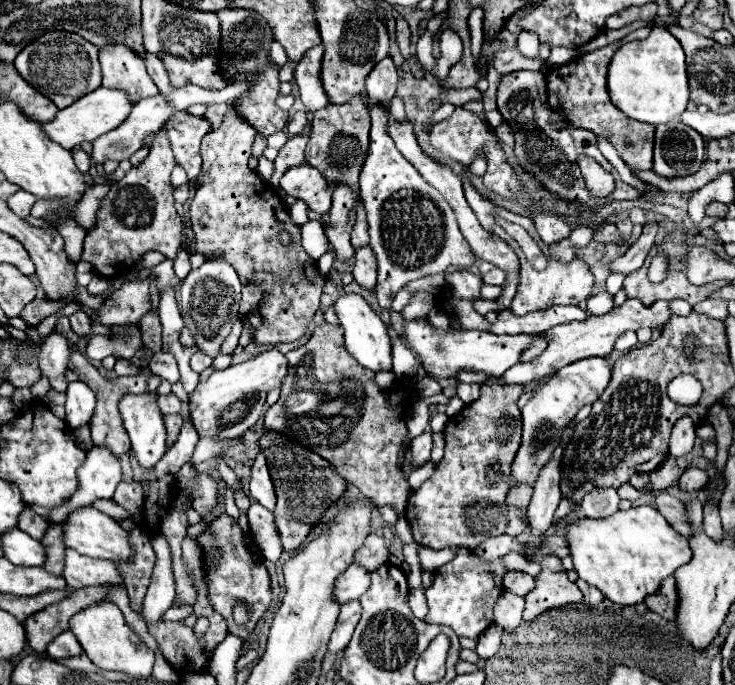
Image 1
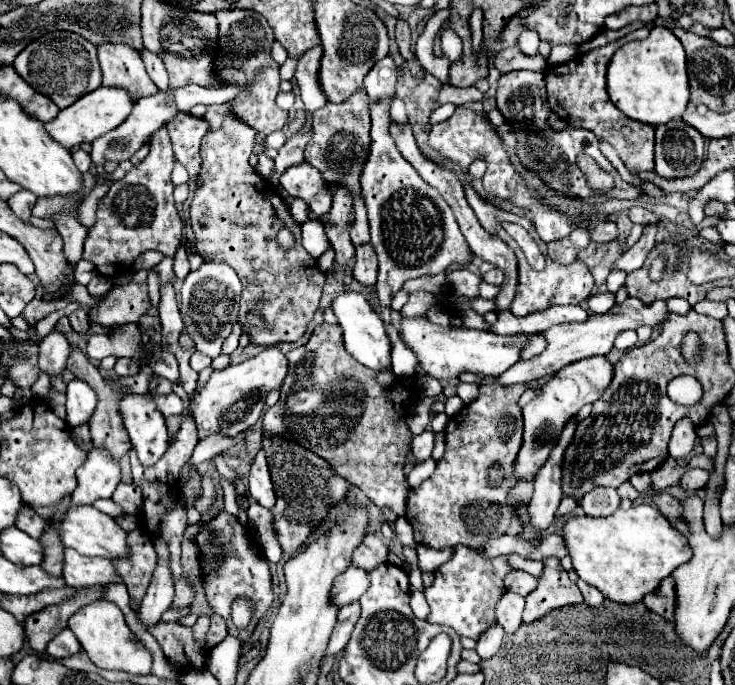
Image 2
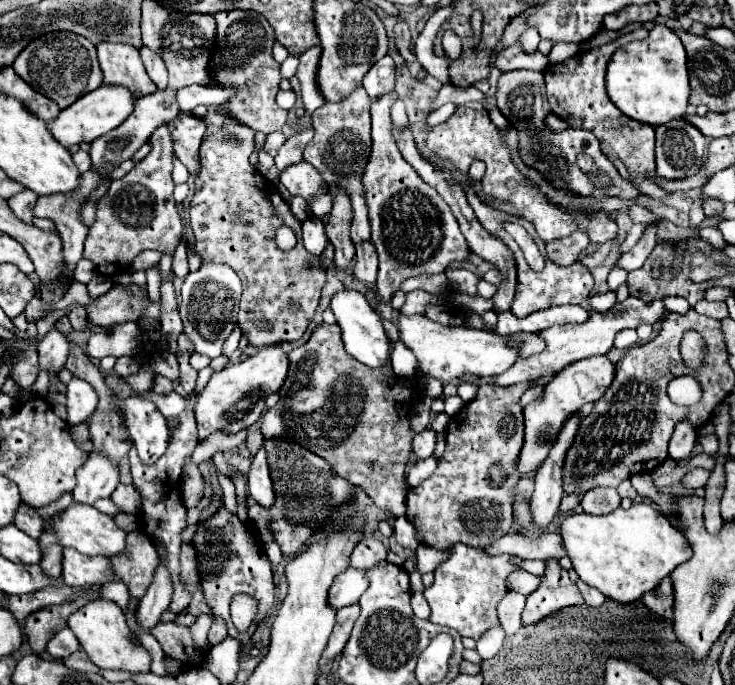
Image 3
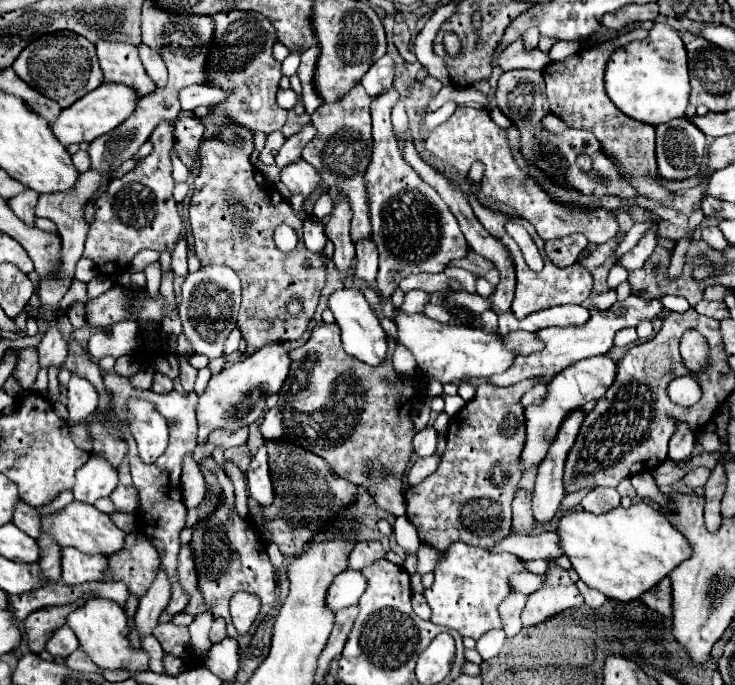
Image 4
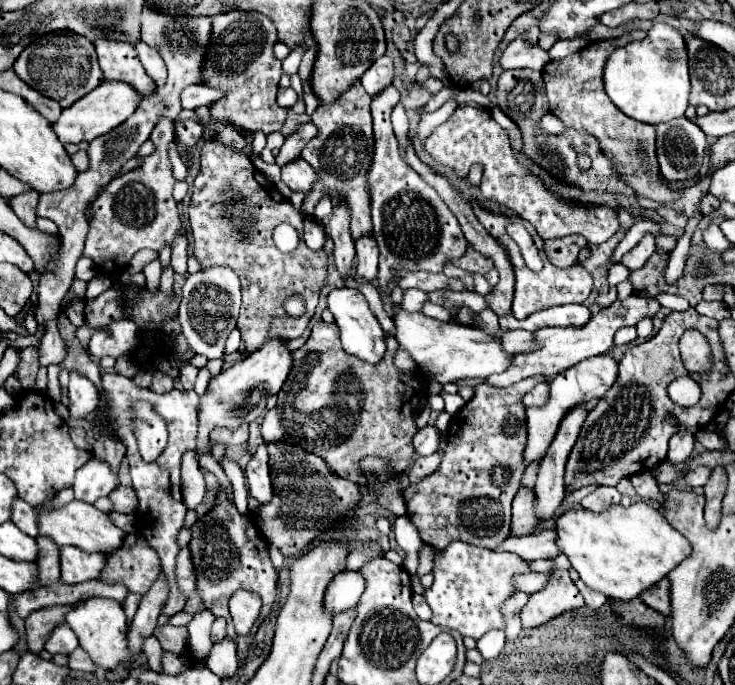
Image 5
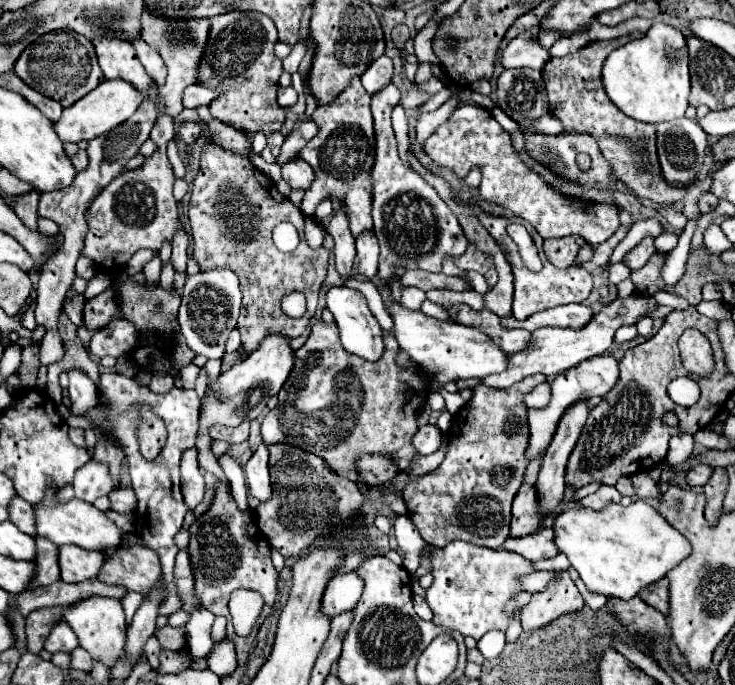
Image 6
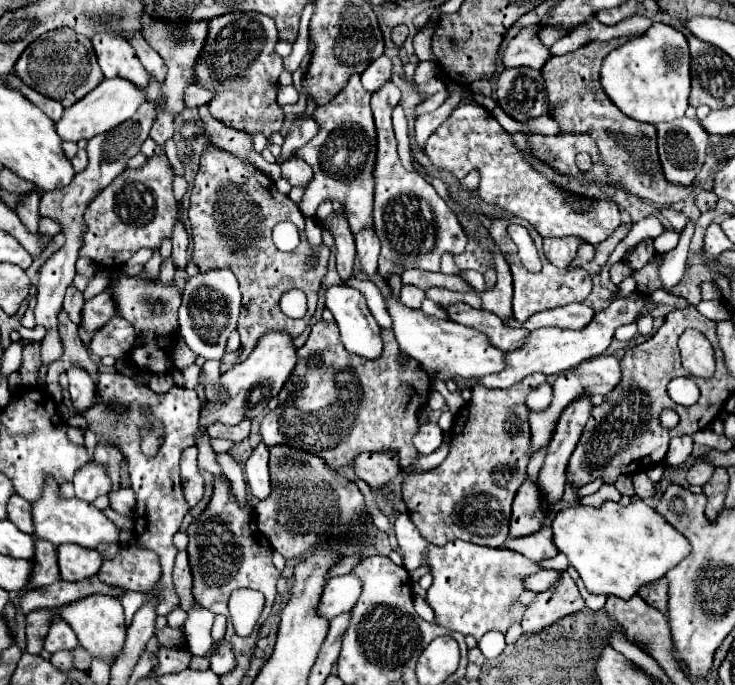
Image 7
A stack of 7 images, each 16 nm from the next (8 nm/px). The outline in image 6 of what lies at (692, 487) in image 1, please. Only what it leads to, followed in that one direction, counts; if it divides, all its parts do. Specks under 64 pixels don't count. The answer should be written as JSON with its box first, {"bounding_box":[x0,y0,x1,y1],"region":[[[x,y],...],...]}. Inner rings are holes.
{"bounding_box":[686,464,712,486],"region":[[[700,464],[700,466],[692,468],[692,470],[688,470],[686,482],[688,482],[688,486],[704,486],[710,480],[710,476],[712,476],[712,468]]]}

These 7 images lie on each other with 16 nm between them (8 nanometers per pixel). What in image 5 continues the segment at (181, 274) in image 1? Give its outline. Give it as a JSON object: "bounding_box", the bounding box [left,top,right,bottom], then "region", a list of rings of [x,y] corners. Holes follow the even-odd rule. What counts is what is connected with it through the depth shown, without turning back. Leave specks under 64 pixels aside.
{"bounding_box":[172,234,188,276],"region":[[[180,234],[172,248],[172,270],[180,276],[186,276],[186,252],[188,252],[188,240],[184,234]]]}

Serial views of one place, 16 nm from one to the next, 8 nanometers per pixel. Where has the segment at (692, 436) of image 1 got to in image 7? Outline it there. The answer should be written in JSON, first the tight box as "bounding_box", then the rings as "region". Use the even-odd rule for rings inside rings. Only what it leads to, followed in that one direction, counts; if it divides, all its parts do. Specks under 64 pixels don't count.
{"bounding_box":[666,436,692,466],"region":[[[676,436],[670,440],[670,450],[666,454],[666,464],[668,466],[680,466],[688,460],[692,454],[692,436]]]}

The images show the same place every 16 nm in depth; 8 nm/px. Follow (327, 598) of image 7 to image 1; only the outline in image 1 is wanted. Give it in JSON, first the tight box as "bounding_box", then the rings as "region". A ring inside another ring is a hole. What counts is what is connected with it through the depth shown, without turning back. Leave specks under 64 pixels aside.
{"bounding_box":[334,564,370,604],"region":[[[352,564],[344,572],[344,576],[340,576],[336,580],[334,594],[336,594],[336,600],[340,604],[344,604],[348,600],[360,598],[368,588],[370,588],[370,572],[360,564]]]}

